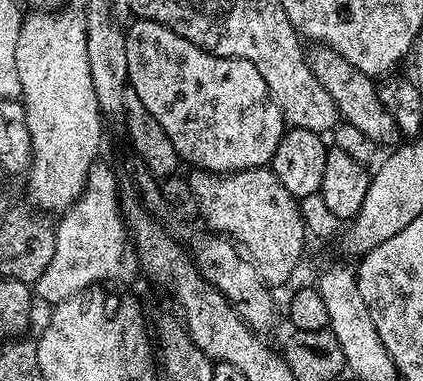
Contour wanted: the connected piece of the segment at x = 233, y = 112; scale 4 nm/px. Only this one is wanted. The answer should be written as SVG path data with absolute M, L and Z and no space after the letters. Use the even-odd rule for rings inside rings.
M148 18L132 20L124 30L124 39L126 61L130 63L129 87L138 100L146 104L146 112L162 124L178 156L189 167L209 170L212 174L232 174L235 170L259 170L271 163L286 129L284 113L272 99L266 80L262 80L262 72L258 72L250 60L214 56Z

